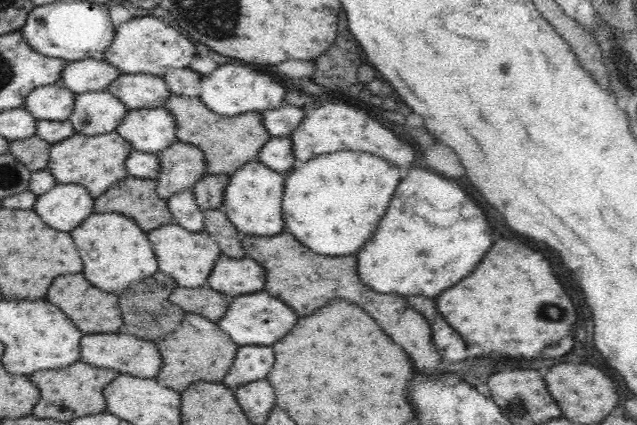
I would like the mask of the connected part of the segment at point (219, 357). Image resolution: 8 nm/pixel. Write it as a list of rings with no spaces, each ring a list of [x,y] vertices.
[[[185,312],[180,325],[172,333],[162,335],[155,344],[162,353],[162,369],[156,375],[156,382],[176,391],[184,391],[192,381],[220,383],[230,371],[238,351],[238,344],[218,327],[217,322],[190,312]]]

